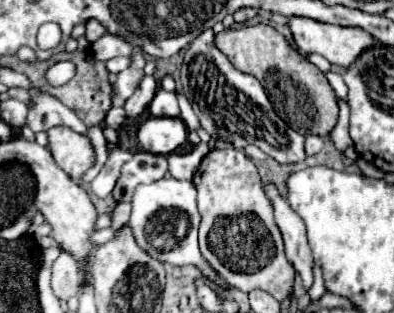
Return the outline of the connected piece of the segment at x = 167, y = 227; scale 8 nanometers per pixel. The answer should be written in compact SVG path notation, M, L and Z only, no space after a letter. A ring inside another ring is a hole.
M169 175L163 179L139 185L133 195L133 213L129 219L129 227L133 229L137 245L147 251L153 259L171 265L195 265L205 279L213 277L213 269L203 261L197 245L197 227L199 227L199 211L195 203L195 187L191 181L179 181Z

